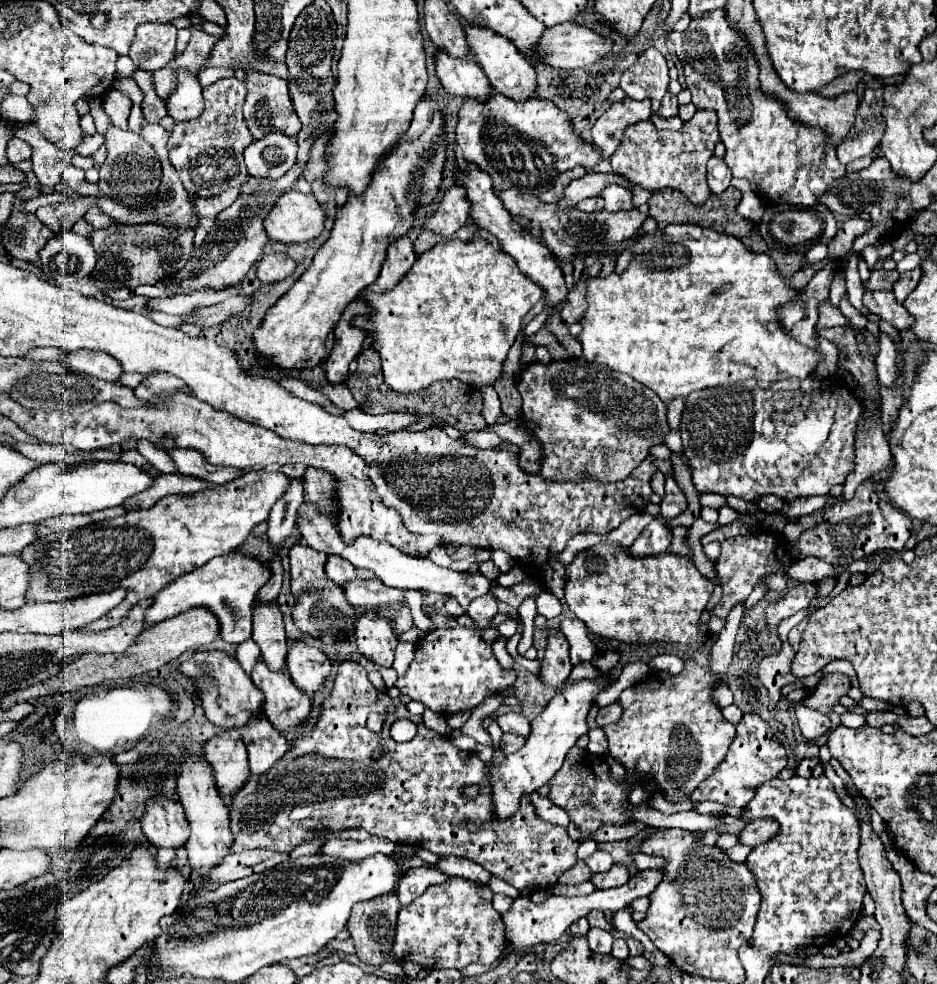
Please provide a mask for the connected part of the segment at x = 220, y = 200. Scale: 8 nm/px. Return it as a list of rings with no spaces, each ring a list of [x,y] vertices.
[[[229,189],[227,192],[213,196],[213,198],[197,198],[195,196],[195,208],[197,208],[199,216],[217,218],[217,214],[223,212],[227,206],[231,206],[237,196],[239,196],[239,189]]]

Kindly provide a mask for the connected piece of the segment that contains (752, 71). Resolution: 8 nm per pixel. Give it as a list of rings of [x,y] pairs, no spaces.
[[[725,8],[711,10],[701,18],[691,18],[691,24],[685,32],[671,32],[669,38],[675,44],[677,58],[683,64],[685,82],[693,94],[695,108],[709,108],[715,110],[719,116],[719,132],[727,148],[725,162],[731,168],[733,176],[749,180],[751,186],[755,186],[757,192],[763,192],[771,202],[813,206],[829,190],[833,180],[845,174],[845,166],[837,162],[835,148],[825,144],[825,138],[821,138],[821,130],[797,128],[797,122],[787,116],[787,106],[761,90],[759,62],[753,56],[751,42],[729,20]]]

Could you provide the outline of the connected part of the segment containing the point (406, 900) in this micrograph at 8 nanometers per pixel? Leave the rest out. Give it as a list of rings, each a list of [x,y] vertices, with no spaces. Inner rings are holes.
[[[433,866],[411,868],[409,874],[405,874],[405,878],[399,882],[399,886],[395,890],[401,906],[409,906],[415,898],[419,898],[425,892],[425,888],[429,888],[433,884],[441,884],[441,882],[445,882],[445,878],[447,876],[441,874]]]

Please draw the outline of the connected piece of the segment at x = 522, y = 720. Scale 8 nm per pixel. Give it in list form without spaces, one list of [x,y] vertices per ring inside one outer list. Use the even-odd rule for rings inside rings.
[[[507,712],[507,714],[499,716],[497,724],[501,726],[503,732],[513,732],[513,734],[519,734],[523,738],[527,738],[527,734],[531,732],[529,720],[523,714],[515,714],[515,712]]]

